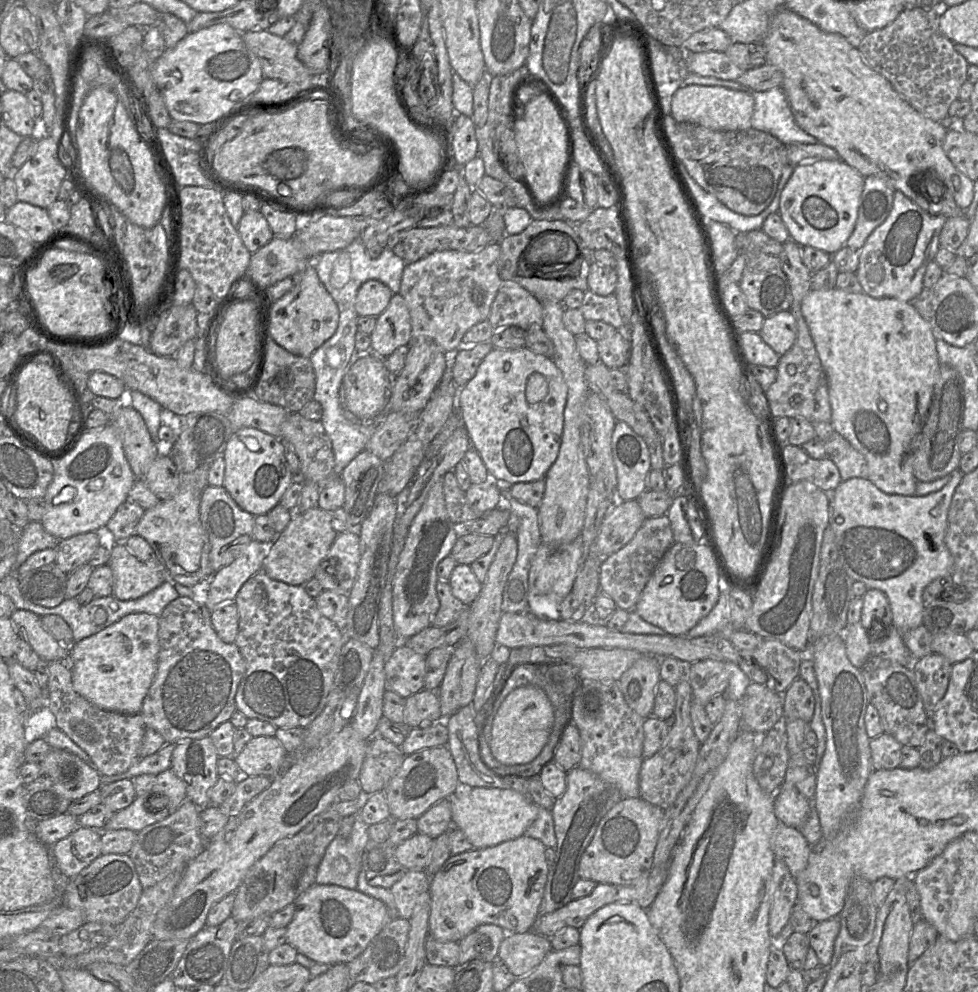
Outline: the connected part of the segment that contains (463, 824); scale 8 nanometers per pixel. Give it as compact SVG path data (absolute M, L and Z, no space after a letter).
M459 783L450 798L452 825L461 830L474 849L483 849L524 835L539 808L531 799L512 789L472 788Z

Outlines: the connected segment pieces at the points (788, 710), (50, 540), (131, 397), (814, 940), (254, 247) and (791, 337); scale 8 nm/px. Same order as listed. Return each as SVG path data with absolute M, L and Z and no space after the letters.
M797 678L782 695L784 719L810 722L814 710L814 696L810 686Z
M29 522L20 534L18 552L13 566L16 573L23 562L33 553L44 549L55 549L61 540L49 534L41 522Z
M127 388L126 397L117 399L132 406L142 416L151 438L156 444L160 444L158 430L165 421L169 421L169 419L166 419L165 409L145 394Z
M837 917L821 922L815 922L811 930L807 933L810 947L815 951L819 966L825 969L830 965L834 942L840 930L840 922Z
M260 211L244 213L237 230L250 253L256 252L274 237L267 220Z
M790 310L780 311L766 317L758 333L766 344L782 356L796 340L796 320Z

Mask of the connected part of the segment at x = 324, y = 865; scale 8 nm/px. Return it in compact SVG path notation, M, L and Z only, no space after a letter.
M355 816L355 823L348 838L337 835L328 845L318 866L316 884L338 885L357 889L359 872L362 869L362 853L370 840L369 825Z

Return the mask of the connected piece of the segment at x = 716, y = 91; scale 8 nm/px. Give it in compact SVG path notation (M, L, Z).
M688 85L679 87L672 96L671 115L678 122L703 126L716 131L740 131L752 127L754 97L744 91L721 86Z

